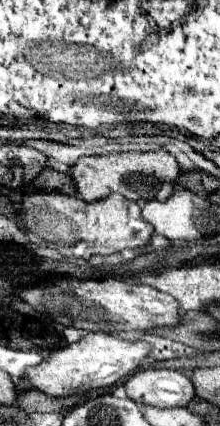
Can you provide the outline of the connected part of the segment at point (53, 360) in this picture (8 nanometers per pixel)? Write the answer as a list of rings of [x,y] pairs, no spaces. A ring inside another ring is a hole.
[[[87,333],[81,341],[67,345],[65,349],[53,351],[49,359],[27,371],[31,385],[53,397],[67,397],[89,389],[117,385],[125,375],[133,373],[145,357],[151,353],[151,345],[145,341],[129,341],[109,333]]]

